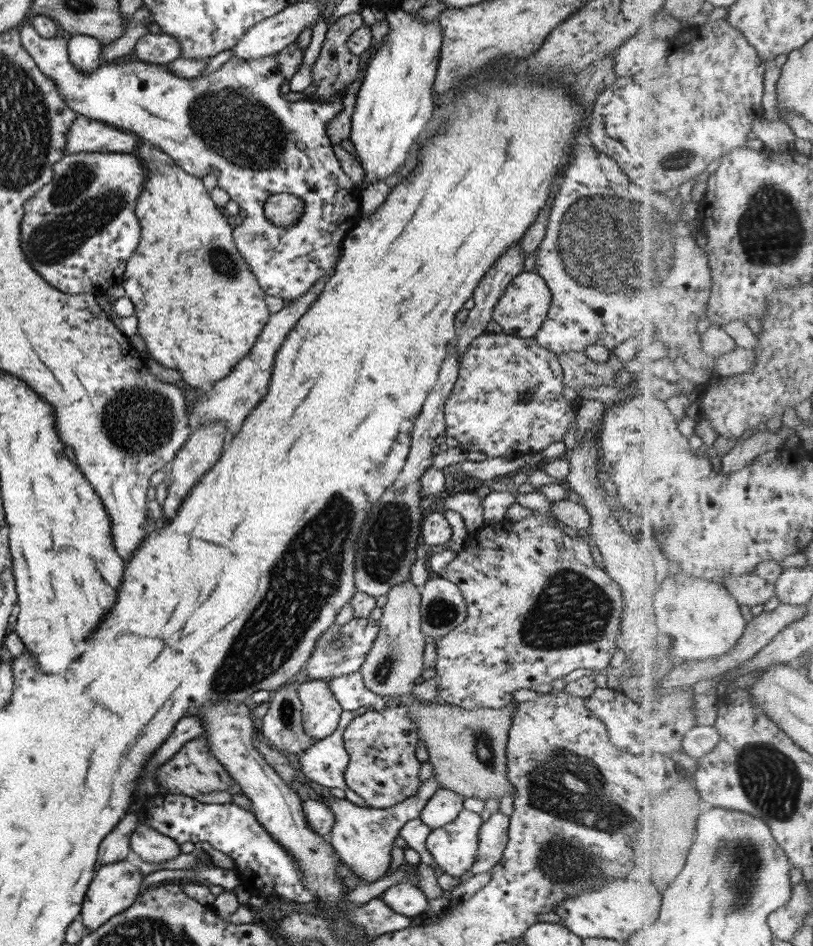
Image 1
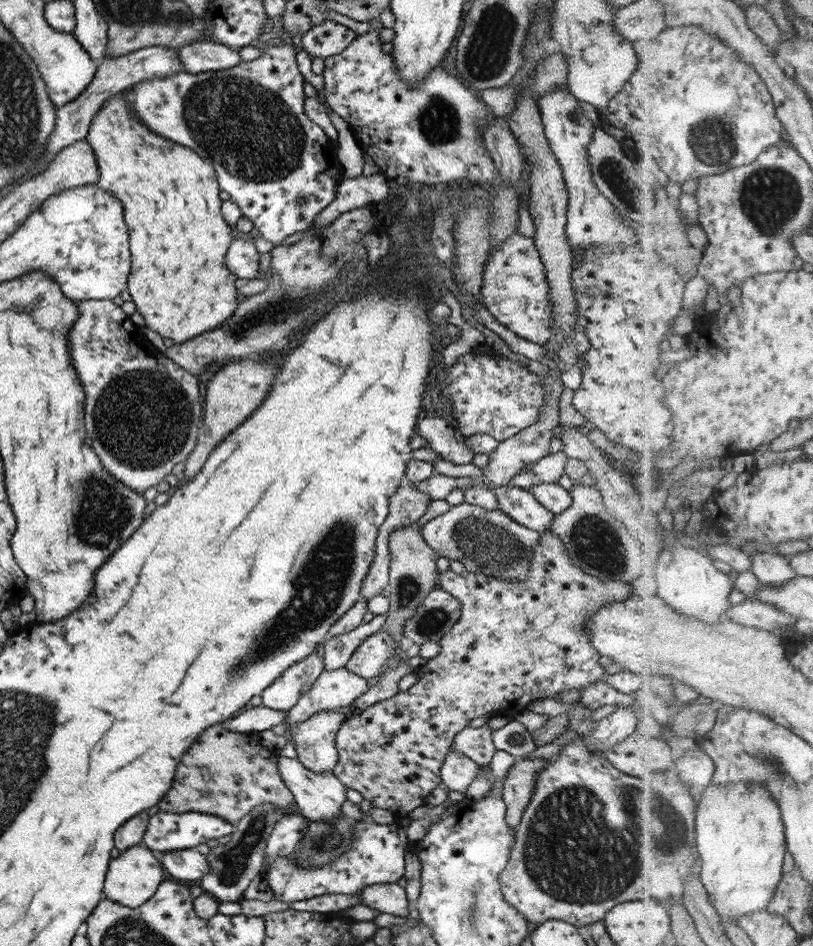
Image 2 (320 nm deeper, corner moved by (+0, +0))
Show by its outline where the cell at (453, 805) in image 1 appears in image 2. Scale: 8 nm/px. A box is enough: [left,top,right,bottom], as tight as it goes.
[439,750,477,793]

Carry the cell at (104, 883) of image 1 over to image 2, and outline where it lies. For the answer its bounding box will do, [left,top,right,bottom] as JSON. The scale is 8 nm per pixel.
[102,844,165,908]

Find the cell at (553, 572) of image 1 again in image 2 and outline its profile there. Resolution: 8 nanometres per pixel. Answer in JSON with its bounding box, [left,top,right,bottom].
[332,533,633,817]

